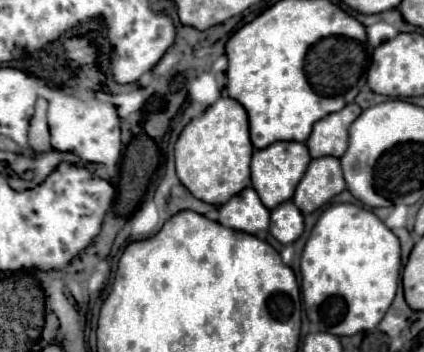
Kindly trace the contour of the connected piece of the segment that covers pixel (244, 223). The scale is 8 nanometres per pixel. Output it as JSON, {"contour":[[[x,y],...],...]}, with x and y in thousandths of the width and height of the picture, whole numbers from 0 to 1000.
{"contour":[[[599,534],[571,540],[561,557],[547,557],[533,580],[519,585],[514,631],[547,653],[571,653],[585,665],[604,665],[613,653],[632,653],[637,602],[613,574]]]}

